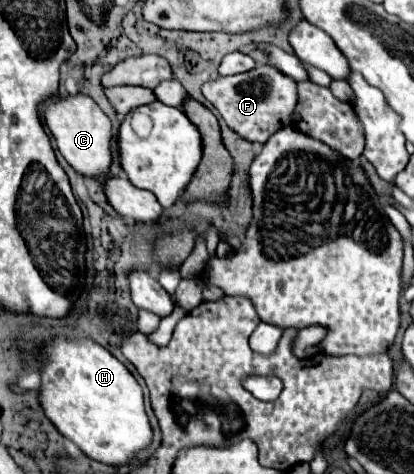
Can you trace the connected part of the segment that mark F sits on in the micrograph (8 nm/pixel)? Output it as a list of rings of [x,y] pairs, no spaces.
[[[262,65],[246,73],[208,81],[202,85],[202,93],[220,111],[226,125],[234,129],[240,137],[252,143],[266,143],[272,133],[290,123],[298,101],[298,83],[272,65]]]

